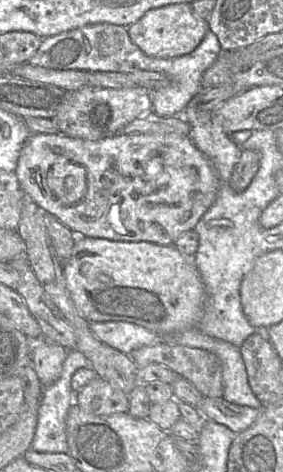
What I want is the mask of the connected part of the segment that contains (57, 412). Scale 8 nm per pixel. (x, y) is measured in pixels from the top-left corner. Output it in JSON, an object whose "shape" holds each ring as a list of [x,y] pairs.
{"shape":[[[68,350],[60,377],[44,388],[38,409],[38,421],[30,449],[44,453],[68,453],[66,420],[70,407],[75,402],[76,392],[71,387],[74,372],[83,367],[91,367],[86,356],[74,350]]]}

